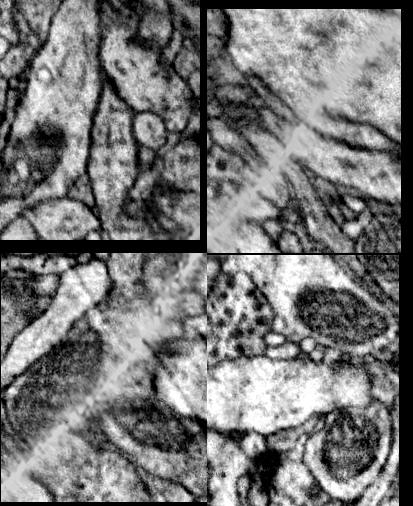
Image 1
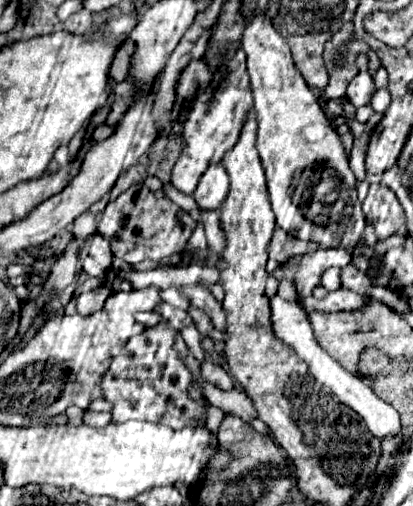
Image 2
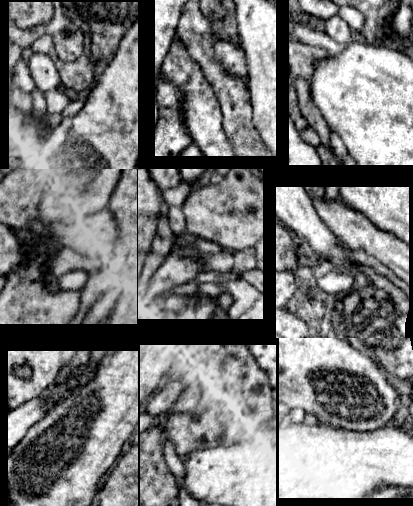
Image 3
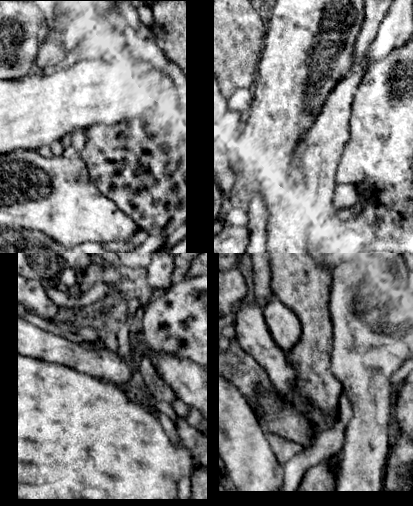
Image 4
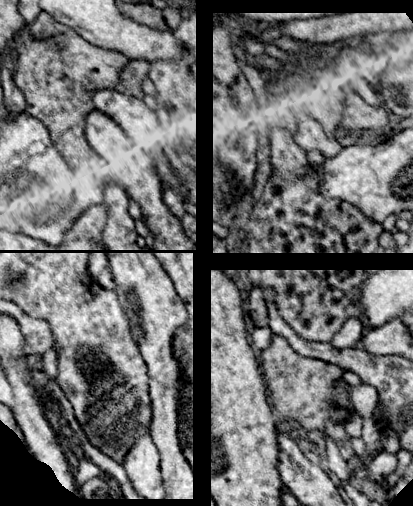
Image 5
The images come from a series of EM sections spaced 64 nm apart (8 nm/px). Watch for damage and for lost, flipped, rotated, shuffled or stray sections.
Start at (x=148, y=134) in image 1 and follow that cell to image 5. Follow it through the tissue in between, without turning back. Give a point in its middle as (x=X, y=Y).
(x=104, y=134)

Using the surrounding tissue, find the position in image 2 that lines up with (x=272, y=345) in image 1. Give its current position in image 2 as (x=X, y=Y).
(x=110, y=410)

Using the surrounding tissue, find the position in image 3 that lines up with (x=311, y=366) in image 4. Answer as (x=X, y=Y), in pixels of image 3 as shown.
(x=179, y=121)

